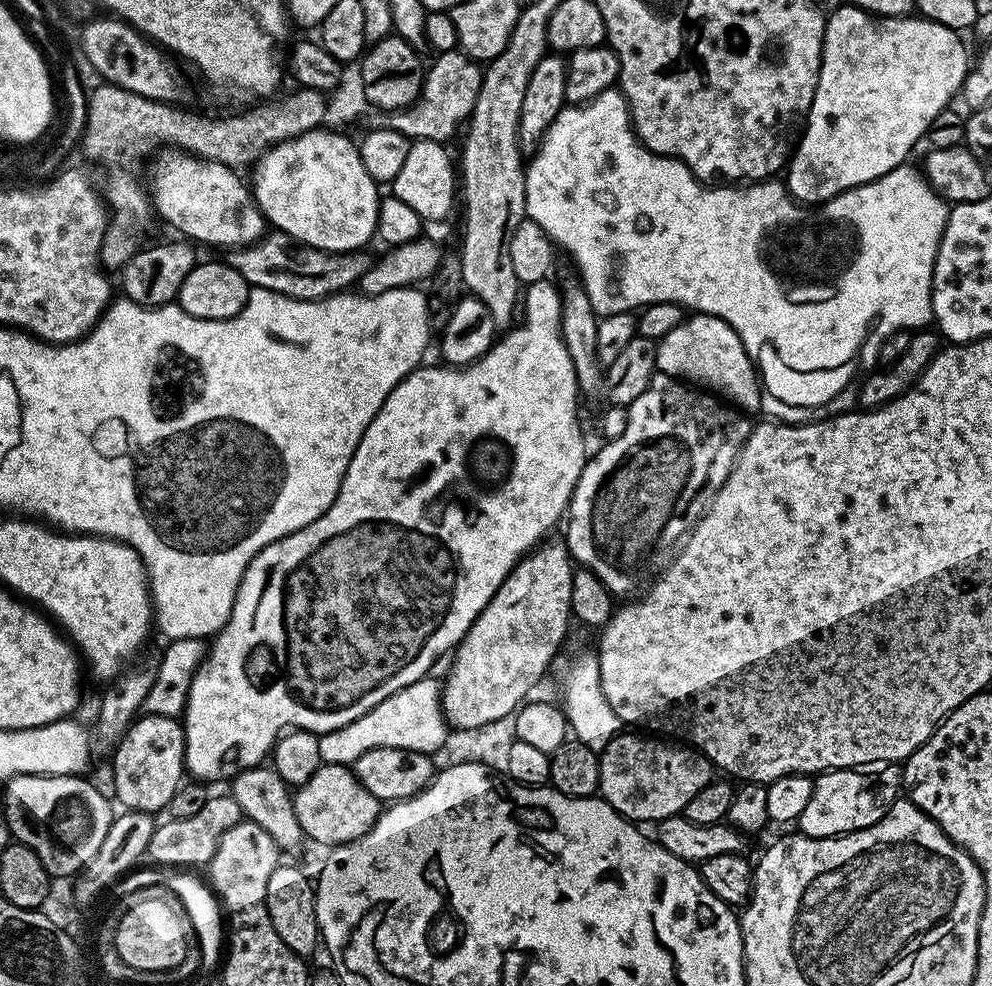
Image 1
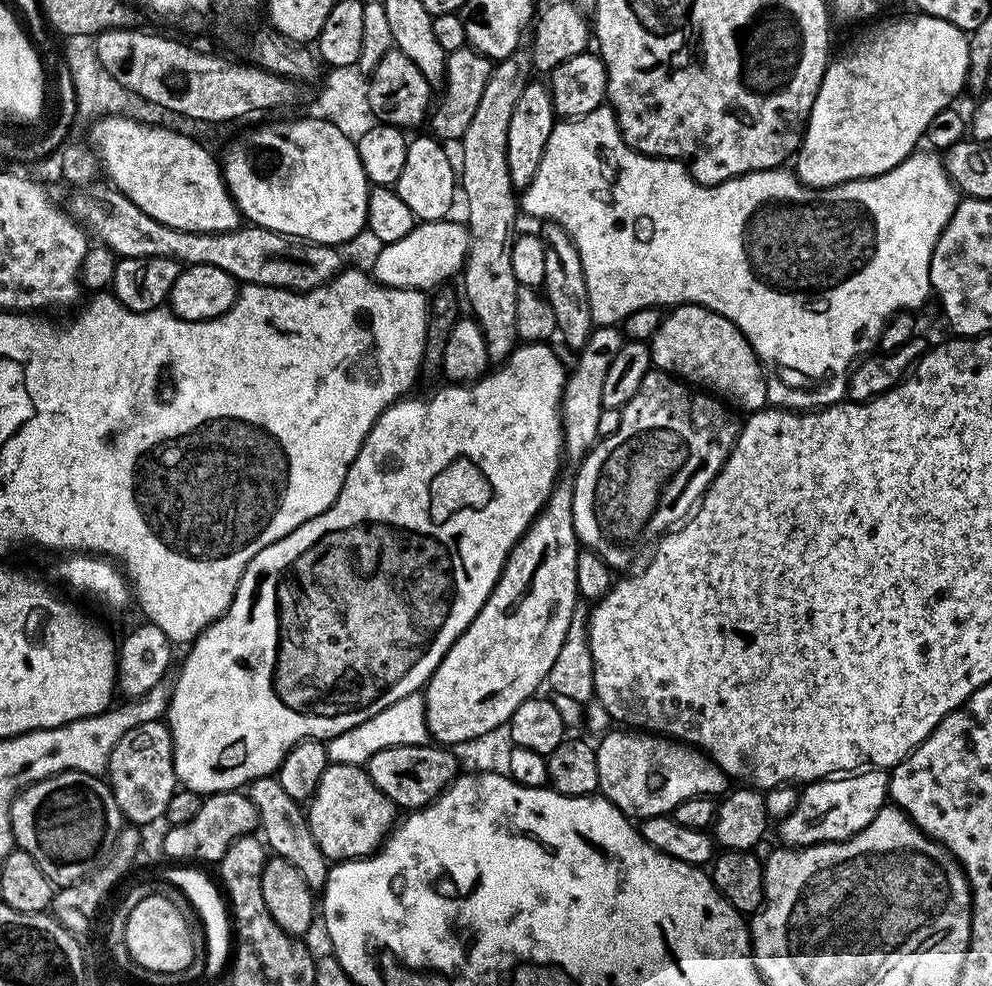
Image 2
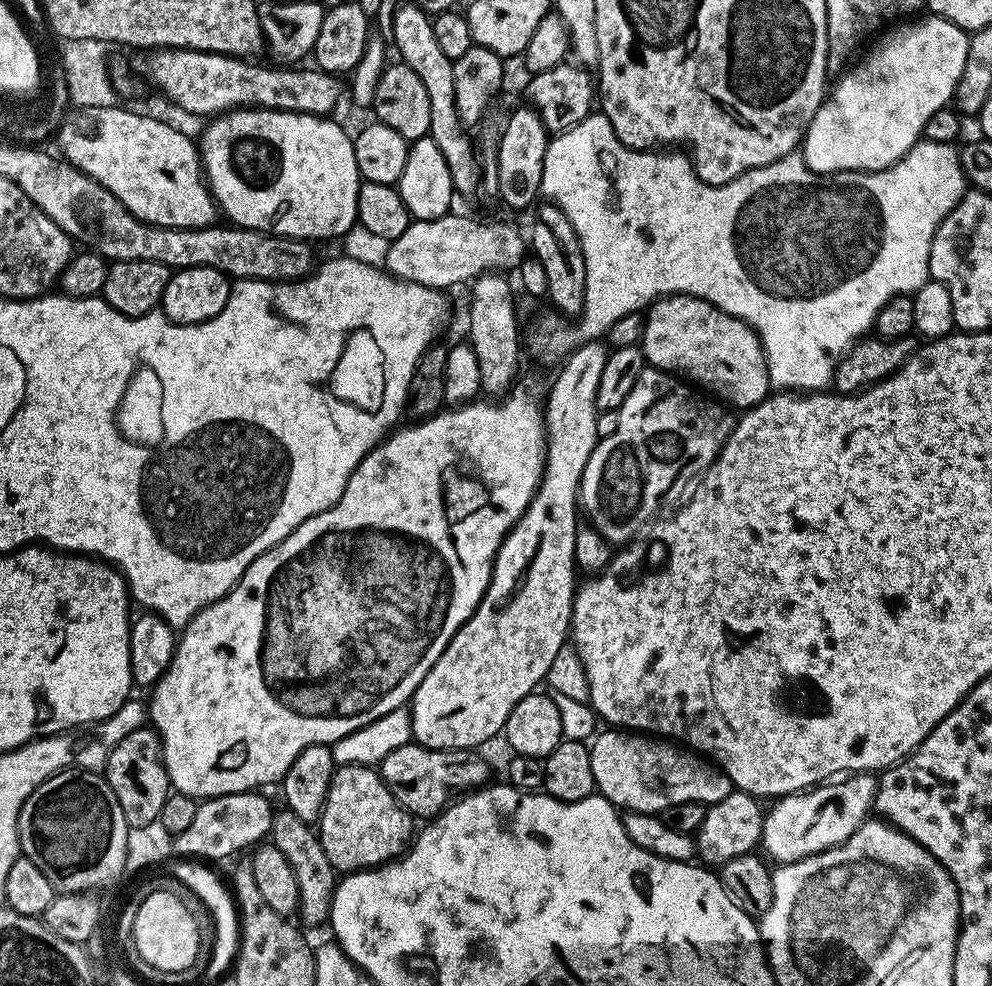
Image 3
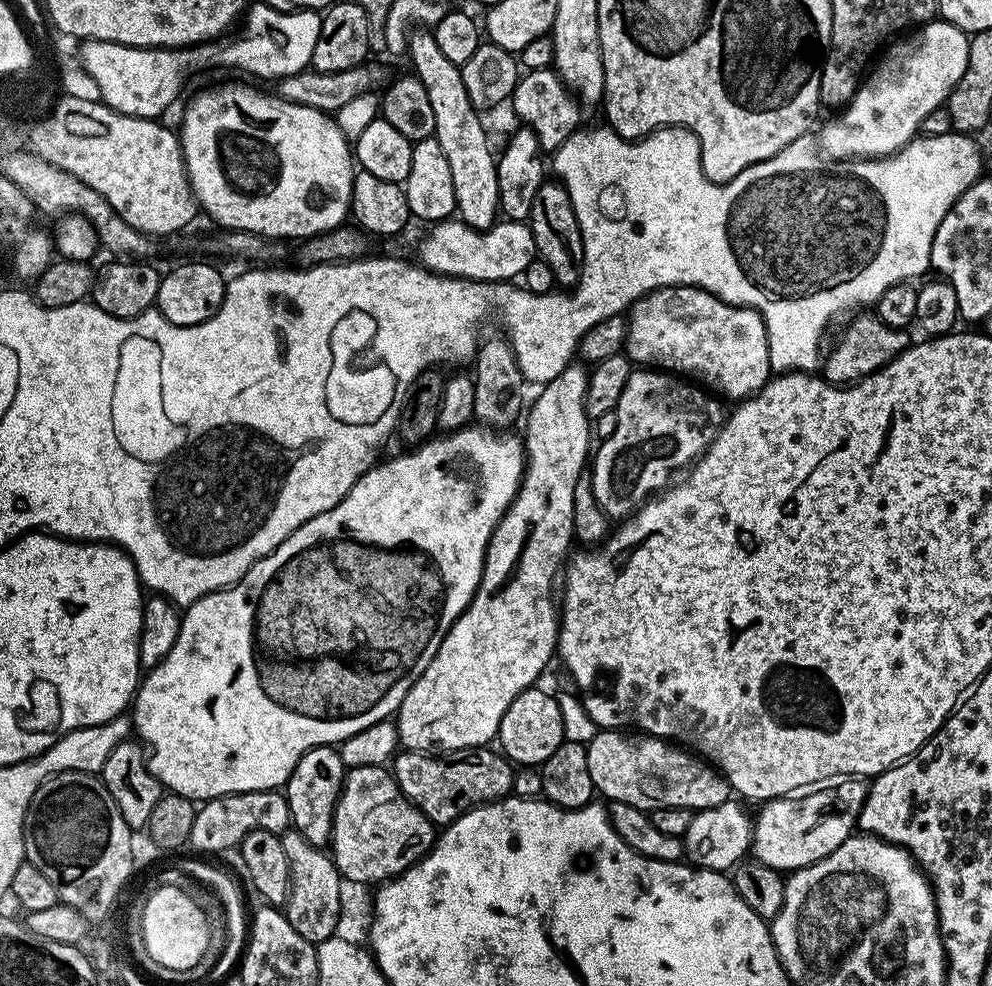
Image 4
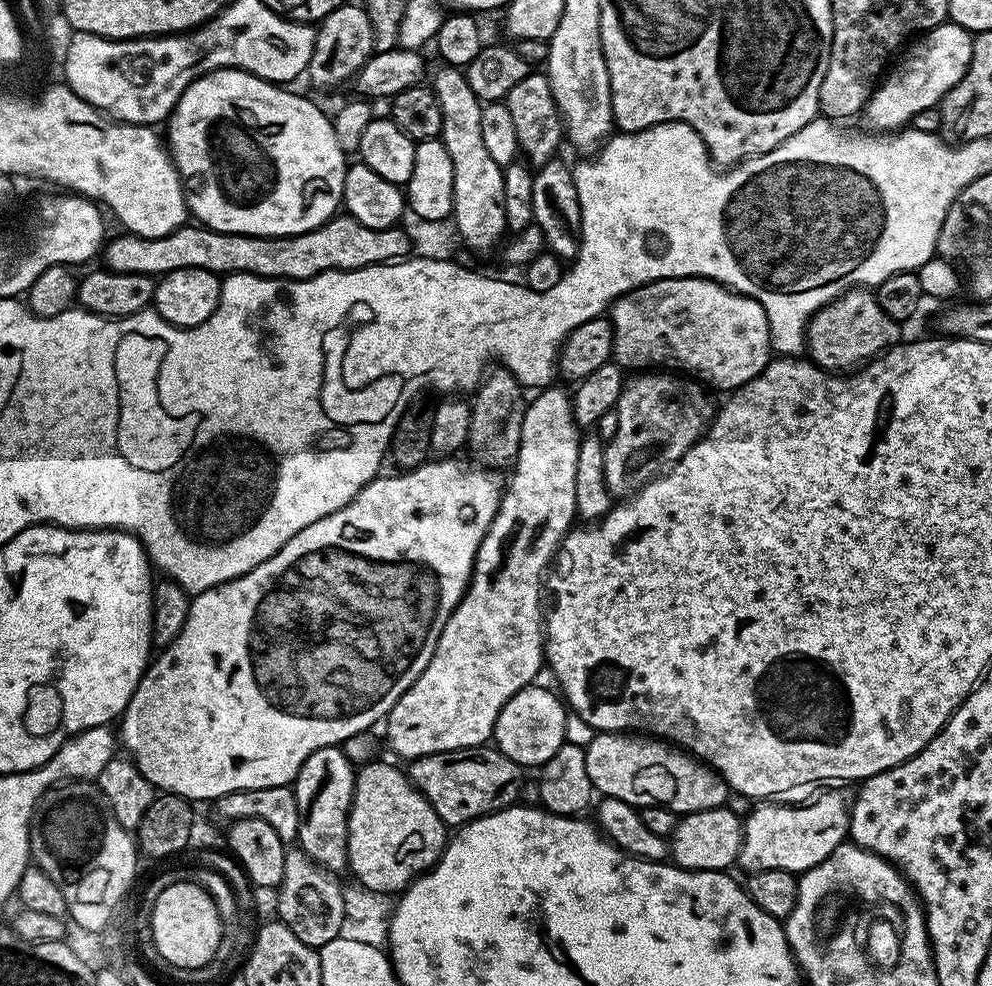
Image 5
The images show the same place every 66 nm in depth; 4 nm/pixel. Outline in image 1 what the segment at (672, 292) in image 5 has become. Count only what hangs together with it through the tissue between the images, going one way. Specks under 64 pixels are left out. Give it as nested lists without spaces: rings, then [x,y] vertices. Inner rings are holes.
[[[705,312],[689,315],[656,346],[656,370],[693,385],[745,414],[762,408],[762,381],[758,369],[742,346],[742,338],[725,320]]]

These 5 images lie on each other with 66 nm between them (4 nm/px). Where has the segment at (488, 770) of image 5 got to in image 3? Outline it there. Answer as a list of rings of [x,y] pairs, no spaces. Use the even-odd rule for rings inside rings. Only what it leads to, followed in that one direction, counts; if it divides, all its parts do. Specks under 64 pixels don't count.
[[[410,742],[390,750],[382,758],[378,771],[382,782],[394,794],[394,798],[414,818],[435,818],[453,800],[489,783],[488,764],[475,751],[467,748],[424,748]]]

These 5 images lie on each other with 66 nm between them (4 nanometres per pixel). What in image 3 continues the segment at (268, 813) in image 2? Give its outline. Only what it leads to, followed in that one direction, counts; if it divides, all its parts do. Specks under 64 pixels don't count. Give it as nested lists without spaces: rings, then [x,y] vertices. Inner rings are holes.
[[[284,806],[281,807],[281,812],[280,809],[273,811],[270,843],[278,846],[278,850],[282,850],[286,862],[290,862],[290,870],[294,870],[300,903],[298,917],[300,916],[301,921],[299,920],[299,923],[327,925],[332,914],[332,899],[336,893],[338,873],[334,866],[330,866],[330,858],[326,858],[326,850],[322,850],[317,829],[311,824],[302,822],[298,814],[294,814]]]

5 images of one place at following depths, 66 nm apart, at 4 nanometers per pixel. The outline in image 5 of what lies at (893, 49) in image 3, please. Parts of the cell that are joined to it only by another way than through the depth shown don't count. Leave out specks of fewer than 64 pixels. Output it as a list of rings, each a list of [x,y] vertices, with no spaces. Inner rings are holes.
[[[945,22],[909,43],[903,55],[881,79],[876,91],[868,99],[868,105],[864,107],[862,120],[872,127],[869,129],[888,134],[893,130],[903,129],[912,121],[914,114],[918,114],[918,110],[937,107],[946,93],[966,74],[970,66],[972,37],[973,33],[967,32],[962,26]]]

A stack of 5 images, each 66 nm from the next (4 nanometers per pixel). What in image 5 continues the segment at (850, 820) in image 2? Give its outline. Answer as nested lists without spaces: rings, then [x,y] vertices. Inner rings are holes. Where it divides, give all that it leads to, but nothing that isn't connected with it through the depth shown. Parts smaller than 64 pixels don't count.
[[[828,786],[821,796],[813,798],[809,804],[780,804],[784,802],[760,802],[756,809],[749,814],[748,820],[742,824],[742,839],[740,841],[739,867],[748,868],[749,873],[762,870],[786,870],[803,874],[809,868],[818,866],[842,843],[849,835],[848,822],[852,818],[853,793],[847,792],[844,786]]]

